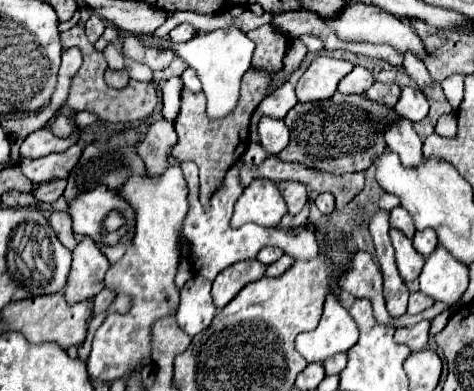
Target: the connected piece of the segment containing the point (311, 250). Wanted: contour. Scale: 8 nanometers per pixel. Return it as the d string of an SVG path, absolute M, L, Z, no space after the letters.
M182 162L180 164L180 168L184 172L184 178L188 182L188 190L190 190L188 192L190 210L188 210L188 216L184 220L184 236L192 244L190 260L194 264L194 272L204 276L206 280L214 280L218 272L222 272L224 268L228 268L234 262L256 258L256 254L264 246L278 246L284 252L288 252L294 260L310 260L316 254L320 254L320 246L316 242L316 236L308 228L302 228L298 234L290 234L282 228L262 228L262 226L256 226L256 224L246 224L244 228L238 228L238 230L230 228L234 202L244 192L244 186L240 184L240 166L242 166L242 162L236 162L226 172L226 178L224 178L222 186L216 190L216 194L210 200L210 204L212 204L210 212L204 212L204 208L198 200L198 166L194 162Z

